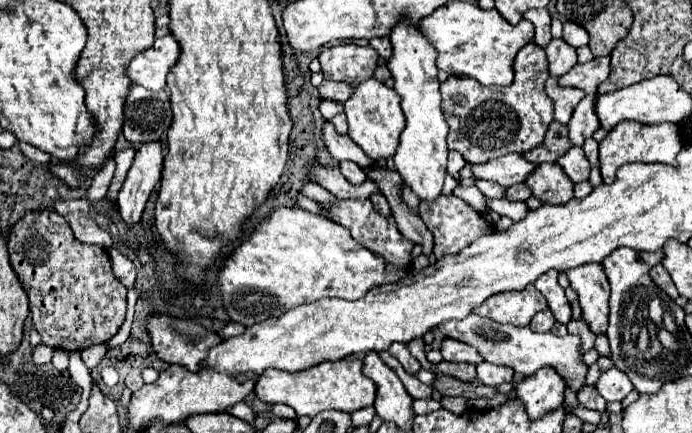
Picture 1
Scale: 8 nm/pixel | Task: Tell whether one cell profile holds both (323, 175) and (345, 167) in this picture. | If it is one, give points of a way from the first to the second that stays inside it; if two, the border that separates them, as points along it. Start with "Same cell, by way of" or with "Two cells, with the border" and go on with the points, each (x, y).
Two cells, with the border (339, 169), (341, 171), (341, 174), (343, 174), (343, 176), (345, 176), (345, 178), (351, 184), (361, 184), (361, 182), (364, 182), (368, 179)

